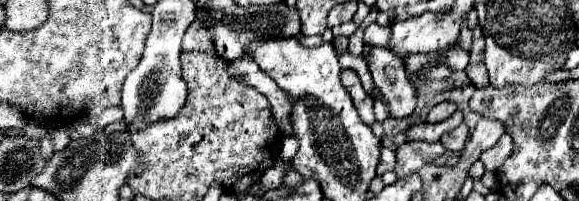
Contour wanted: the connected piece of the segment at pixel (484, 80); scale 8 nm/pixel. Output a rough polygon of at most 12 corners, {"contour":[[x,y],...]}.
{"contour":[[480,26],[472,34],[466,74],[476,86],[488,86],[484,66],[484,36]]}

